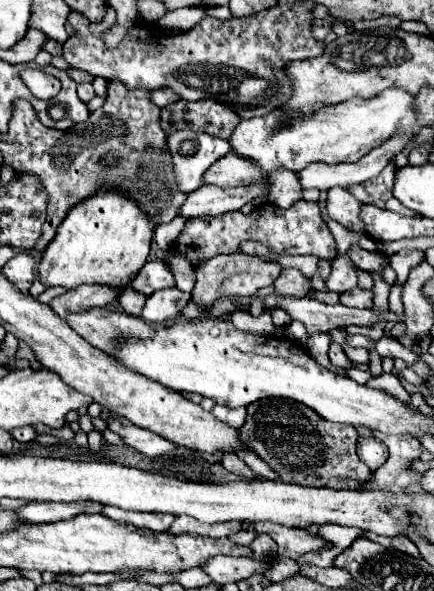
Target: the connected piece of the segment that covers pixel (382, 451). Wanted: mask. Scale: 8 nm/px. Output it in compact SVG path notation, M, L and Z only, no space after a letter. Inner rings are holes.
M364 435L358 437L358 457L374 471L376 467L380 467L386 459L388 459L388 447L378 441L374 435Z

